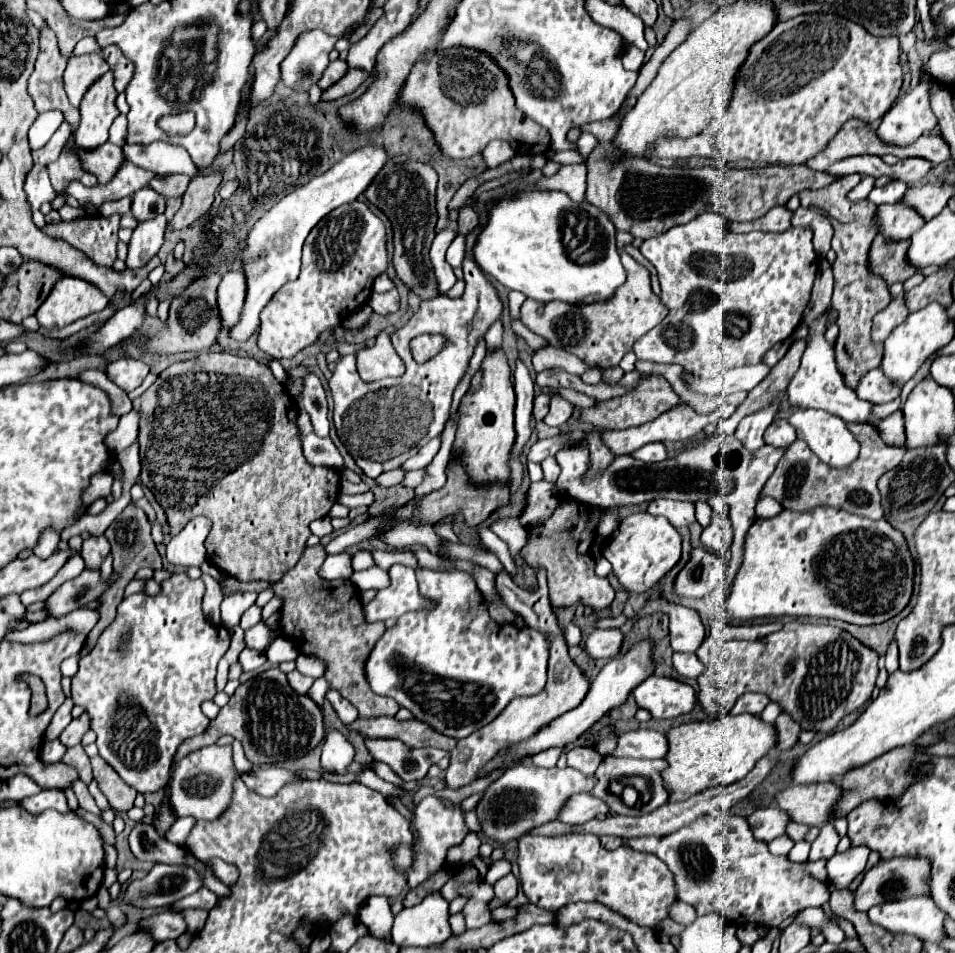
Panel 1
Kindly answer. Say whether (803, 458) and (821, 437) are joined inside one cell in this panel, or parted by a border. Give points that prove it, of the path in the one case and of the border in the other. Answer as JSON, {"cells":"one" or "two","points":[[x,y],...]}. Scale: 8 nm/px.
{"cells":"two","points":[[797,439],[807,442],[810,450],[826,464],[834,468],[846,467],[856,460],[861,450],[860,438],[856,438],[851,433],[846,423]]}

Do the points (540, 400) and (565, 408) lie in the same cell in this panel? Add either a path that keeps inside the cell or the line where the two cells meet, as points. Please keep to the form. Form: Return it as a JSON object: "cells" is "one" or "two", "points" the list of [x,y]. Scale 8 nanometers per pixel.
{"cells":"two","points":[[543,420],[546,417],[546,414],[548,414],[549,412],[551,399]]}

